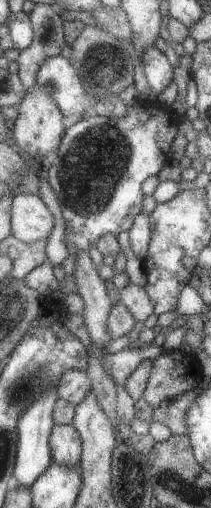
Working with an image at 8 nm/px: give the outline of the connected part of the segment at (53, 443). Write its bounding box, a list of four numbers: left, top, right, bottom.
[48,424,82,466]

